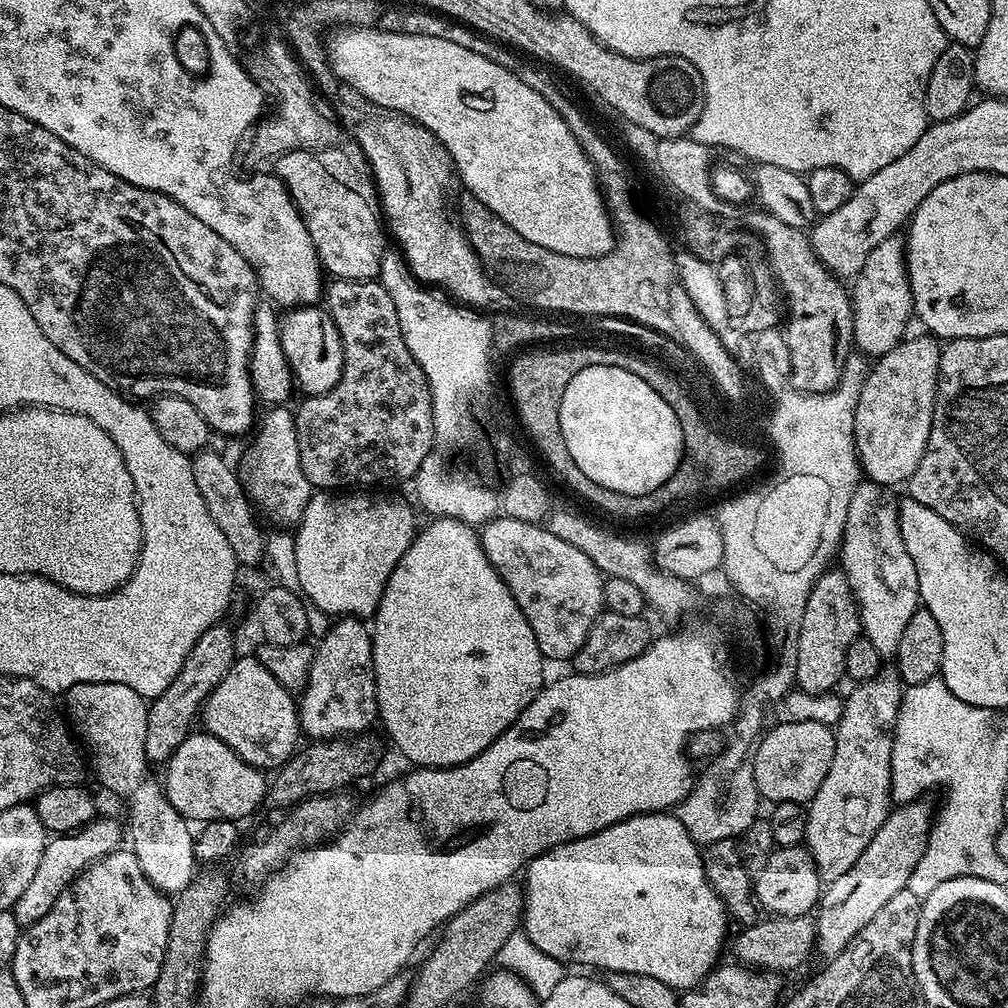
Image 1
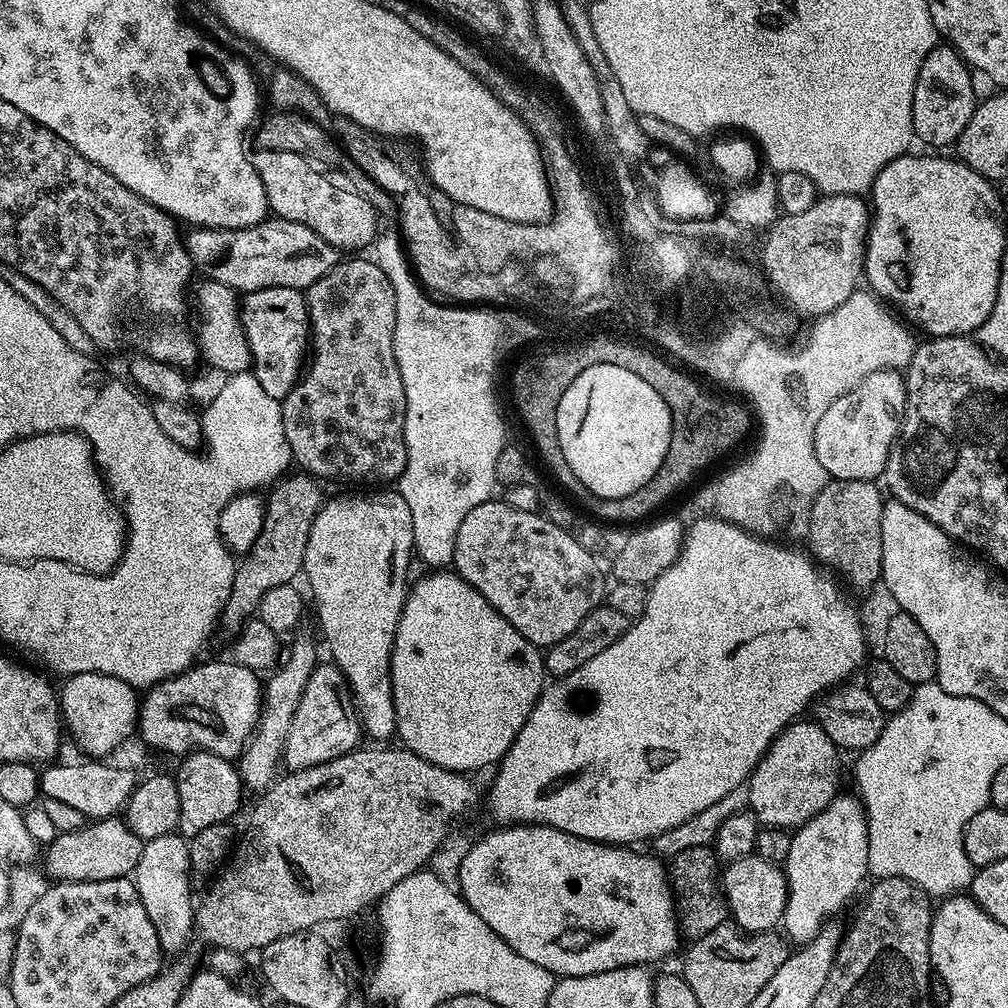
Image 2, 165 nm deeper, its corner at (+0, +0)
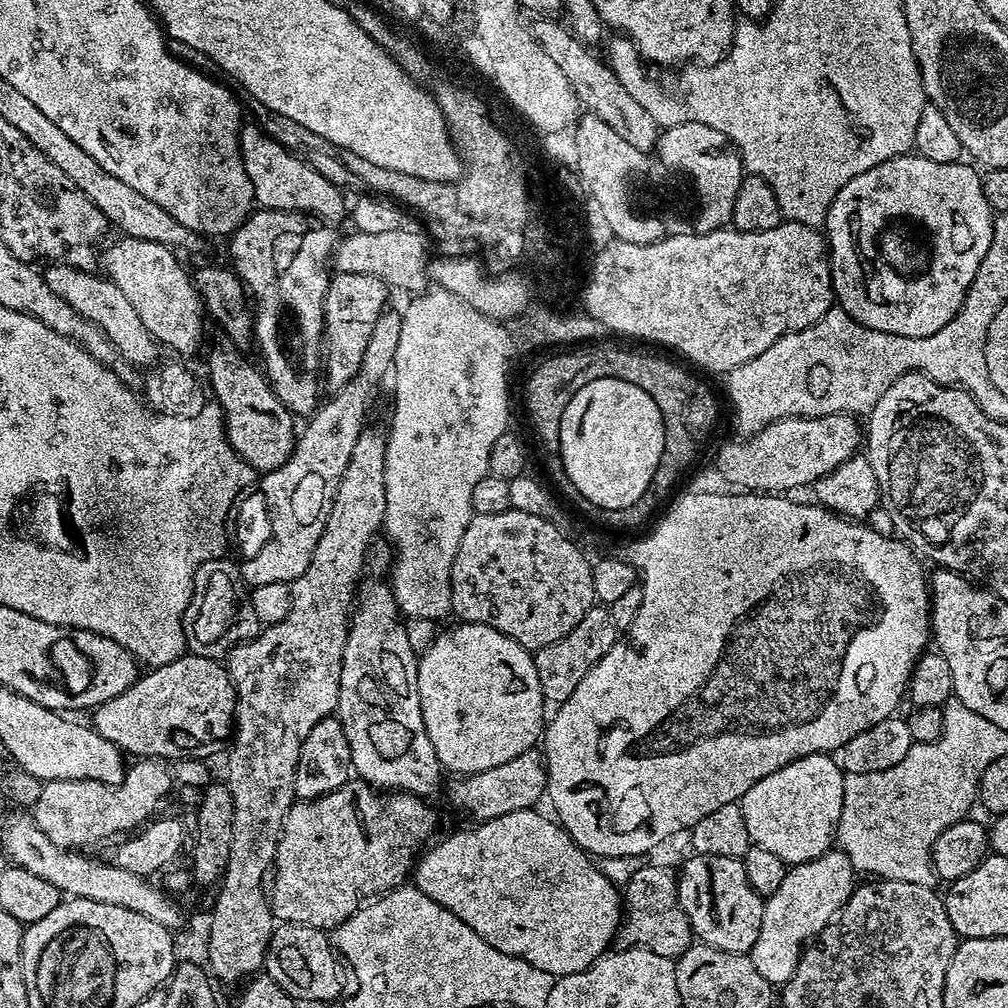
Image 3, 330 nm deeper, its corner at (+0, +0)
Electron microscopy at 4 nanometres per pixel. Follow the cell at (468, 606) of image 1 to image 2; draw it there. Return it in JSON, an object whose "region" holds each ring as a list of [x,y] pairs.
{"region":[[[452,570],[429,573],[416,585],[413,583],[405,595],[396,640],[392,644],[396,732],[407,751],[452,772],[472,774],[475,768],[495,765],[508,753],[508,747],[522,730],[546,687],[544,658],[541,649],[522,638],[473,584],[468,584]]]}

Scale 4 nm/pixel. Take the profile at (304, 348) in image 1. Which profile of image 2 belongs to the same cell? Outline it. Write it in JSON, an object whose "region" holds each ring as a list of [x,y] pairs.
{"region":[[[259,288],[257,292],[247,293],[243,300],[244,308],[242,304],[238,315],[252,355],[250,371],[258,378],[258,386],[262,386],[262,390],[266,390],[270,398],[283,402],[296,387],[306,364],[304,347],[307,349],[310,344],[310,325],[305,293],[298,288]]]}

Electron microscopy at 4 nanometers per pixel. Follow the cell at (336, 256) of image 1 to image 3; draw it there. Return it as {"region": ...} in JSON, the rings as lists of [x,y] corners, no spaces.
{"region":[[[241,127],[238,137],[240,157],[244,163],[246,174],[252,183],[252,194],[255,203],[260,208],[277,208],[283,212],[302,212],[312,218],[319,218],[324,222],[333,222],[344,212],[344,196],[319,172],[311,168],[304,160],[299,160],[292,152],[287,152],[276,140],[271,140],[260,128]]]}

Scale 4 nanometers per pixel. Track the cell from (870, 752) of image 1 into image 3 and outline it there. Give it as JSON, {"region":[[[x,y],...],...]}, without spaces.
{"region":[[[829,850],[813,860],[793,864],[785,871],[782,886],[765,899],[762,930],[750,953],[756,975],[762,977],[765,985],[787,984],[798,966],[800,953],[831,920],[835,920],[844,903],[852,897],[857,880],[857,869],[852,867],[843,850]]]}

